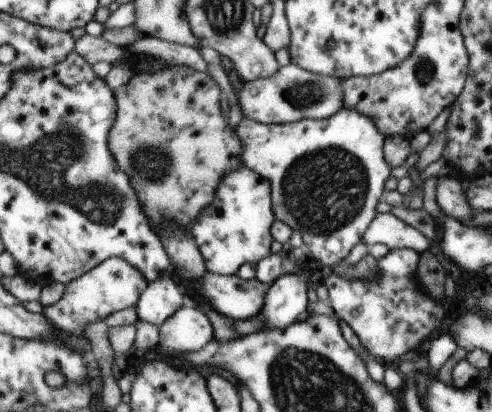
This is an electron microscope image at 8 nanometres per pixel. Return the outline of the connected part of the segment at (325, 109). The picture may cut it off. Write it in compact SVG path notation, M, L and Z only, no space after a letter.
M288 63L269 79L249 82L238 92L246 118L264 124L296 123L300 119L329 119L345 106L341 78L308 72L301 65Z

